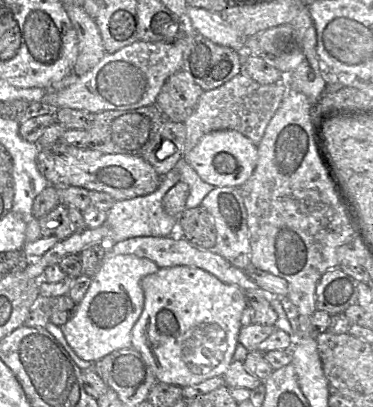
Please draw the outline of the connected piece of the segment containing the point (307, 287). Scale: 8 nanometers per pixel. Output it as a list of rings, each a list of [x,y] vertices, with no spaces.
[[[289,87],[257,145],[258,159],[252,175],[238,187],[247,210],[251,266],[287,281],[287,298],[299,313],[296,334],[300,337],[314,337],[311,335],[311,318],[317,311],[317,283],[326,271],[339,268],[337,248],[350,243],[354,237],[322,155],[317,123],[318,115],[312,120],[311,101]]]

